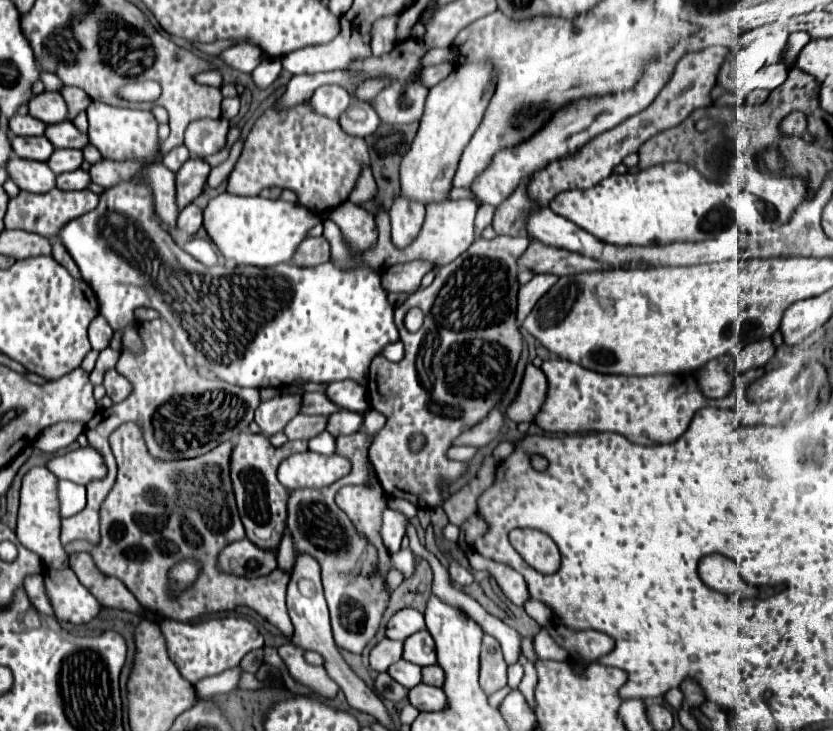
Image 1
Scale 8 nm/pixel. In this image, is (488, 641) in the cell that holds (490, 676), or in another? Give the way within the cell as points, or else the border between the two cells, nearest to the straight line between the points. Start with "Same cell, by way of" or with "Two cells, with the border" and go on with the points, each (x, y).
Same cell, by way of (489, 659)

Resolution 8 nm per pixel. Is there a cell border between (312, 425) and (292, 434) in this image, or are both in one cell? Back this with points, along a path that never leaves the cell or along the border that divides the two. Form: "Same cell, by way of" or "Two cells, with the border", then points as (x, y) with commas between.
Same cell, by way of (302, 431)

